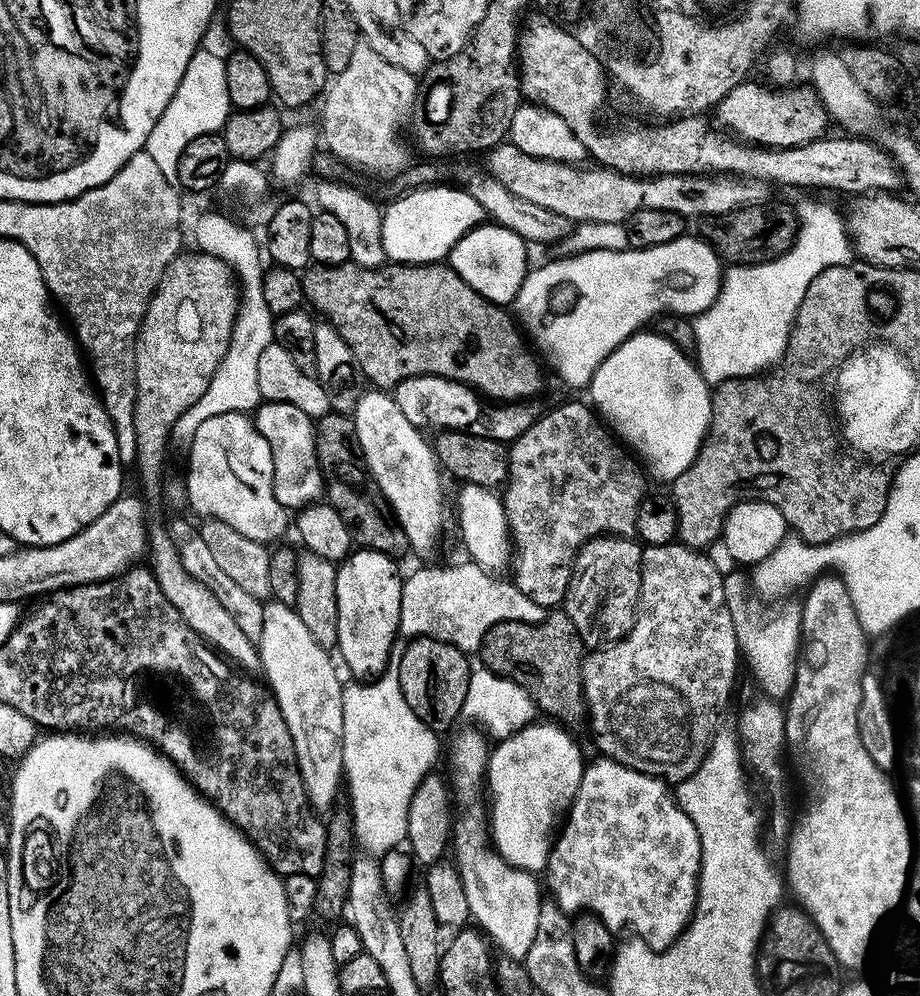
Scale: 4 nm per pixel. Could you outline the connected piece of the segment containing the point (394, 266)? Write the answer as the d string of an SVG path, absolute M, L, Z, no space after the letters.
M351 262L313 263L303 273L302 279L304 299L309 305L312 303L311 311L321 312L324 315L321 317L333 324L338 334L342 334L342 342L346 342L352 351L355 367L360 367L361 374L372 383L369 385L377 389L395 389L397 384L411 376L444 376L447 380L467 385L477 393L480 391L492 402L524 402L532 398L528 396L538 395L544 384L541 365L522 339L513 313L475 292L447 263L389 263L378 268Z

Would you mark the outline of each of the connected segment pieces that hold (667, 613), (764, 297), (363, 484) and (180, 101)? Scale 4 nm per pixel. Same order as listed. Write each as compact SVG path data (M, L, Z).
M679 542L670 544L647 545L641 553L641 587L639 598L636 603L636 621L632 625L628 635L613 641L603 648L596 648L589 651L584 659L582 674L584 675L584 702L586 705L586 720L592 724L592 732L596 735L597 753L625 764L648 776L655 776L673 785L678 785L698 770L698 766L704 761L704 753L708 751L713 736L718 731L716 723L728 704L728 695L732 692L732 683L736 680L736 663L741 662L742 656L737 649L734 622L731 621L731 614L725 604L723 573L718 572L713 562L705 553L686 547Z
M816 200L802 203L796 236L795 210L788 204L772 203L747 204L726 214L703 217L703 239L725 265L758 264L727 267L718 298L706 311L693 317L696 365L710 386L759 375L775 365L784 355L789 330L810 282L822 270L851 261L851 237L843 217L830 205Z
M333 410L328 415L319 417L316 424L316 451L326 477L326 502L334 506L338 514L342 514L352 530L353 541L360 548L373 548L387 556L399 557L404 532L368 469L363 463L357 462L356 428L347 415L339 416L338 412Z
M196 51L186 66L186 74L182 74L182 82L178 82L178 90L174 90L174 98L170 98L170 106L166 106L154 130L150 130L146 150L150 158L154 158L158 170L162 170L170 181L176 180L178 158L182 158L182 150L186 150L187 144L194 142L198 134L220 132L228 121L230 105L224 61L215 54Z

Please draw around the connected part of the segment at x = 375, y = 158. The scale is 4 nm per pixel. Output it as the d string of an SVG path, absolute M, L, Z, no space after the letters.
M361 43L354 46L354 54L346 65L346 70L335 73L323 93L324 109L320 112L319 131L322 133L322 144L329 153L340 161L341 165L361 168L364 172L385 172L392 176L403 173L409 167L408 144L400 137L400 131L409 127L410 117L418 104L418 80L415 75L398 66L390 66L382 54L370 50L370 46Z

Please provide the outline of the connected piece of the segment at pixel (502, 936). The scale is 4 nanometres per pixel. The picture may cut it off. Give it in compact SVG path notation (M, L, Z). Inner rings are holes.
M500 866L497 872L488 868L481 880L478 869L472 868L466 872L465 892L471 919L475 921L479 931L483 932L485 937L488 937L494 944L496 942L506 952L504 954L514 961L523 961L530 946L533 945L542 903L536 879L533 873L511 866Z

